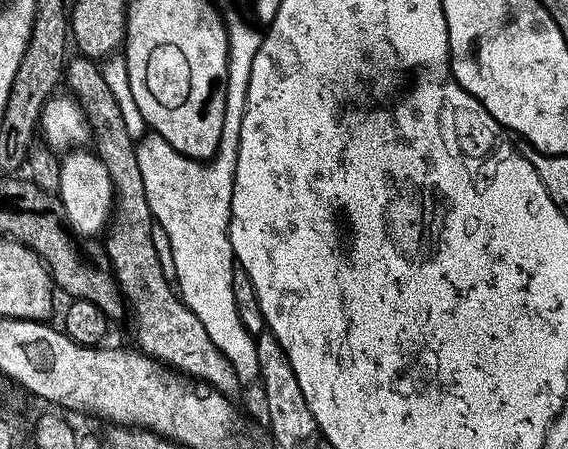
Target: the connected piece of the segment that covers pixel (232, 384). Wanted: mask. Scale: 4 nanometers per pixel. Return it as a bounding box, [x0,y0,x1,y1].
[64,58,240,393]

